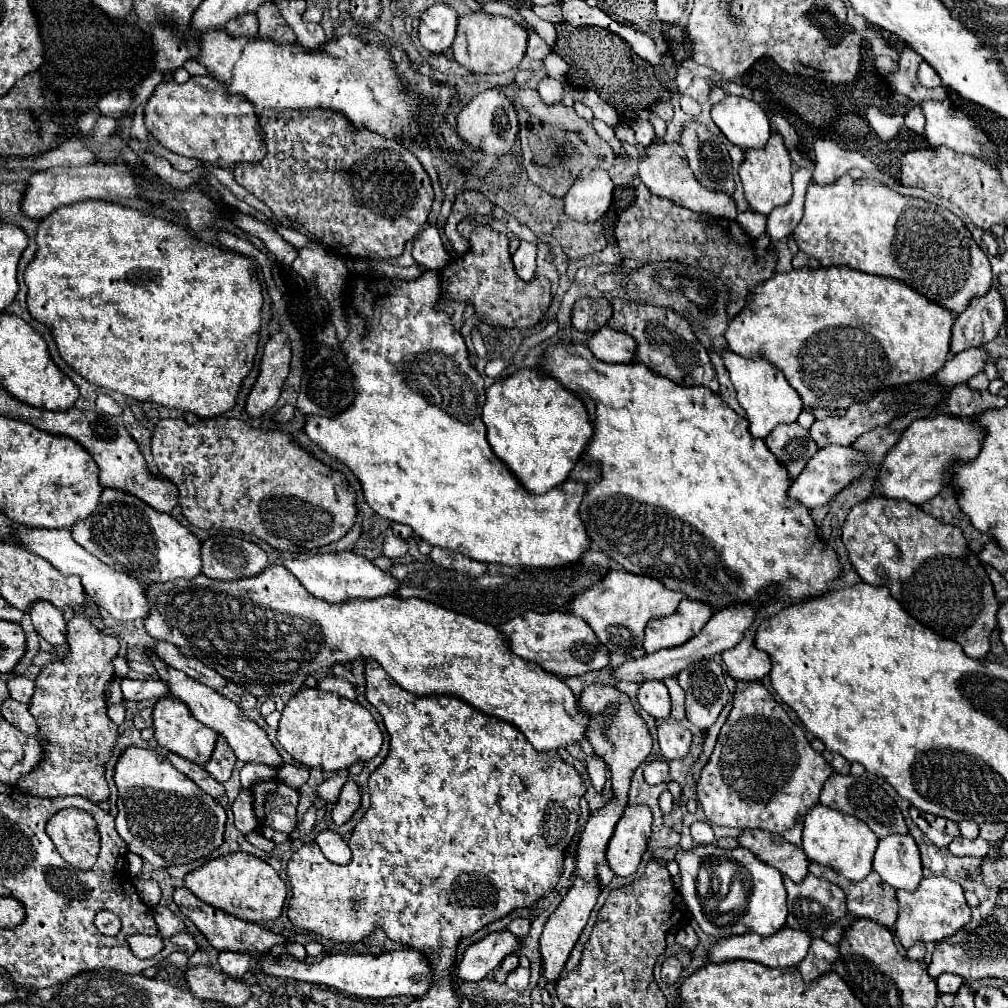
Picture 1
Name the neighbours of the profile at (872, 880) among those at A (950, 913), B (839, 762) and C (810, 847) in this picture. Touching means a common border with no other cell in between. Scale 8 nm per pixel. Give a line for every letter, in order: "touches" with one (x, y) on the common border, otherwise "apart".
A: touches (897, 909)
B: apart
C: touches (836, 872)

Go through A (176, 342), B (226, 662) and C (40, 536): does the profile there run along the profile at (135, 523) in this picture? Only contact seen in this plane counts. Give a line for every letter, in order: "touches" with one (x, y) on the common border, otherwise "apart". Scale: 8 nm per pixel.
A: apart
B: touches (172, 580)
C: touches (102, 561)

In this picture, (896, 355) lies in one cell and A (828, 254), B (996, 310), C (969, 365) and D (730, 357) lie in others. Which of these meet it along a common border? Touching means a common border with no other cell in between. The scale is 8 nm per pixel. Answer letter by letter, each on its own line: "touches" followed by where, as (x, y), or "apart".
A: touches (895, 280)
B: touches (951, 335)
C: touches (943, 365)
D: touches (771, 364)

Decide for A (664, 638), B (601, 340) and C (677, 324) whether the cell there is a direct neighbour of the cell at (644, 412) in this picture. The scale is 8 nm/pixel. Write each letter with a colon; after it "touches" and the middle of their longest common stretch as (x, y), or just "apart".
A: touches (701, 601)
B: touches (601, 359)
C: touches (672, 380)

